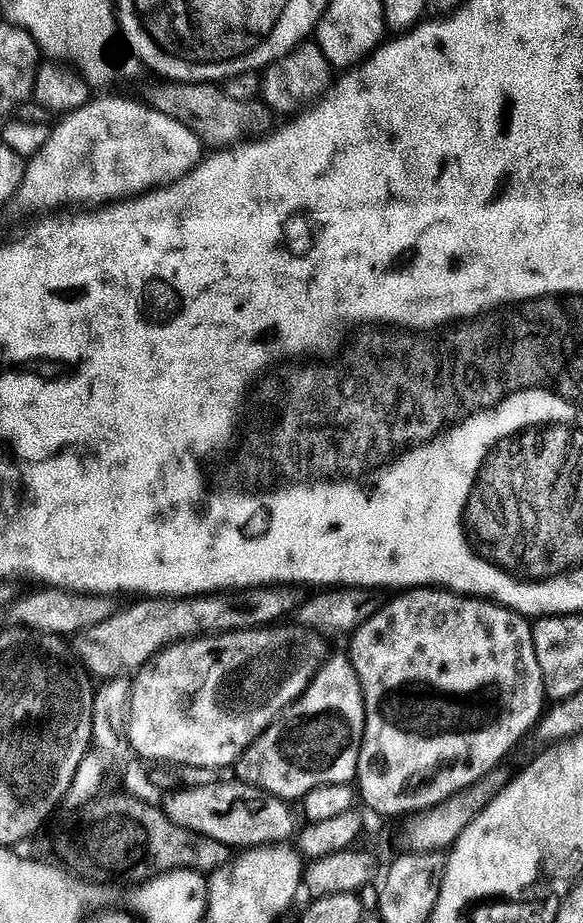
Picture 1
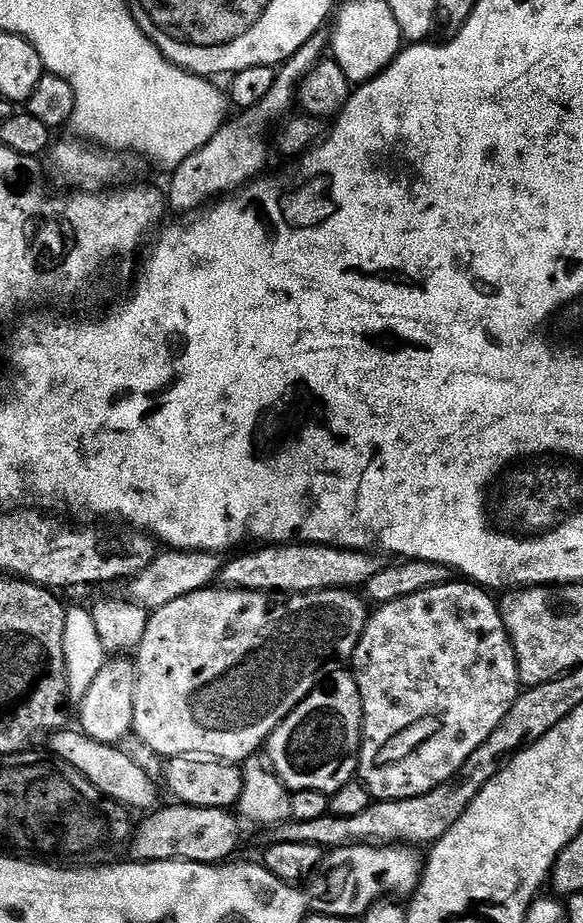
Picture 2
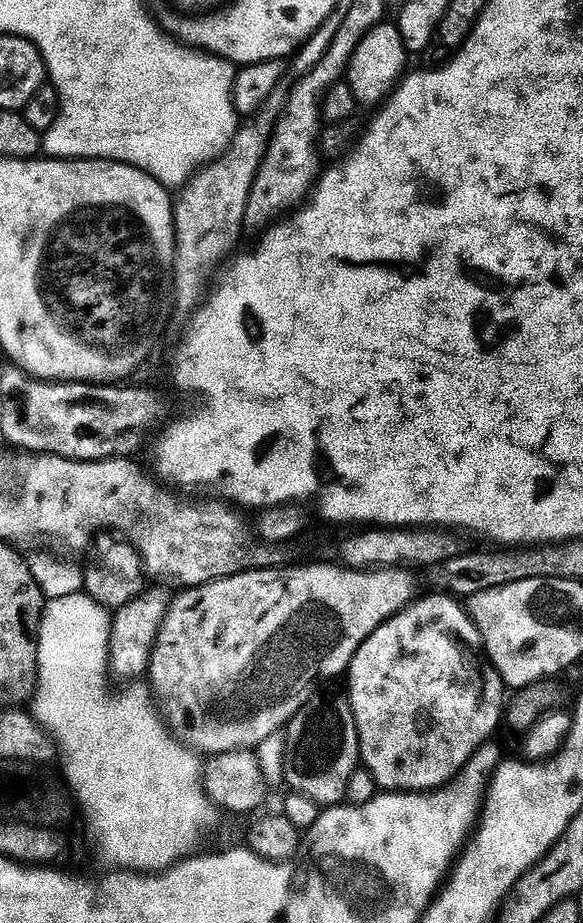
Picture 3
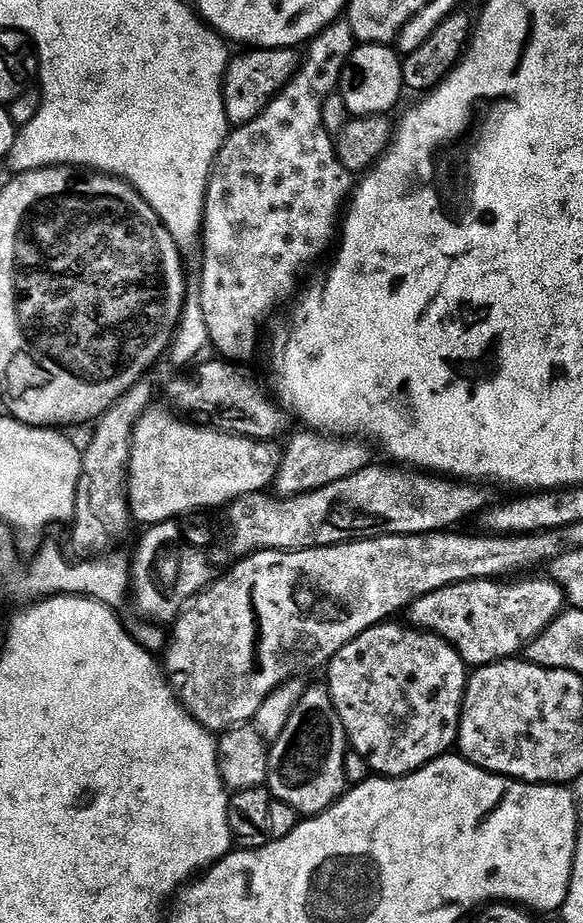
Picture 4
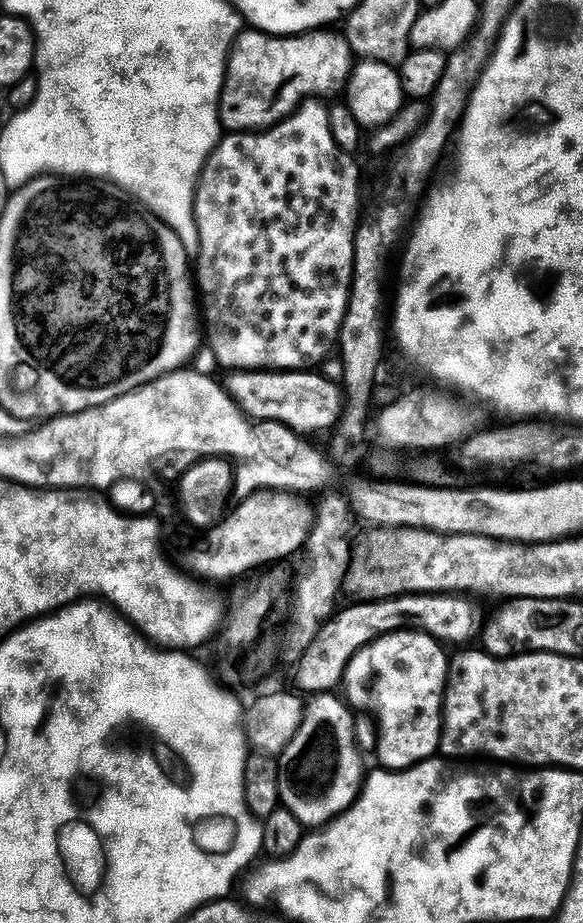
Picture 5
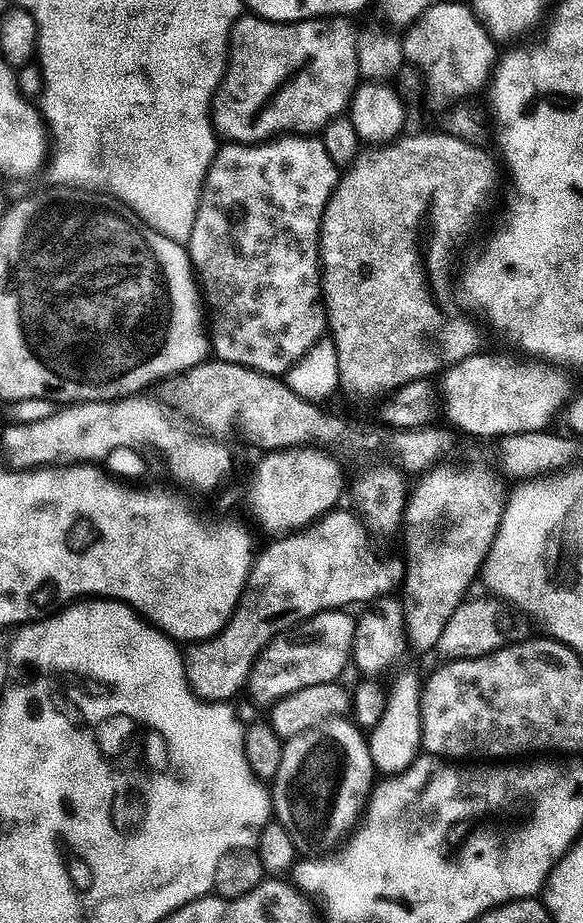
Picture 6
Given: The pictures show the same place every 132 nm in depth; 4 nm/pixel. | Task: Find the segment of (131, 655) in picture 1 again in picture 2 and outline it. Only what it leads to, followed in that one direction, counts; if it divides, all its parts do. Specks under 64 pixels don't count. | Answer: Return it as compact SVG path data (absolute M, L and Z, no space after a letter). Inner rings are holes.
M293 542L264 546L256 551L260 552L248 552L223 565L222 580L227 587L265 594L325 592L327 588L356 590L359 589L359 584L360 587L367 585L368 580L374 578L374 574L378 574L382 567L381 561L376 561L367 551L337 548L327 544Z

